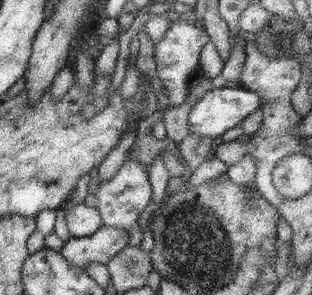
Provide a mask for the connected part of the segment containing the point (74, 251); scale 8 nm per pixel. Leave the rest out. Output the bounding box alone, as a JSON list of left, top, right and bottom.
[60,225,128,269]

